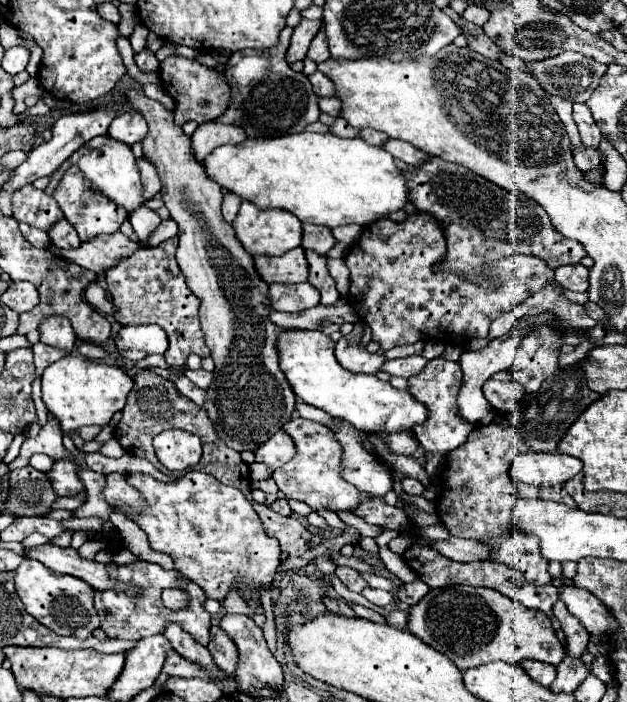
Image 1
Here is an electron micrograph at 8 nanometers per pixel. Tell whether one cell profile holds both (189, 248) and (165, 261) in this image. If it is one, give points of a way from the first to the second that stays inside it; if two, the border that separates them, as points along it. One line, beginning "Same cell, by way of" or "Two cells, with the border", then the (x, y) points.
Two cells, with the border (178, 236), (179, 244), (176, 250), (176, 261), (185, 276), (187, 287), (200, 299), (198, 314), (203, 332)

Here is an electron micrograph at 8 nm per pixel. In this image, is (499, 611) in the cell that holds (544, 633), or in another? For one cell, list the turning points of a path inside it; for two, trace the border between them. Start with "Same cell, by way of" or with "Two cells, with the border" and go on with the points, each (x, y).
Same cell, by way of (510, 615)

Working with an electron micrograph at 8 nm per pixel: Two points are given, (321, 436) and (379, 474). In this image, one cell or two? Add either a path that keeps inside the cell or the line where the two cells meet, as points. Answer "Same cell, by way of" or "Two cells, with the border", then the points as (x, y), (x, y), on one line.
Two cells, with the border (333, 431), (339, 443), (343, 446), (343, 477), (351, 485), (357, 487), (362, 494)

